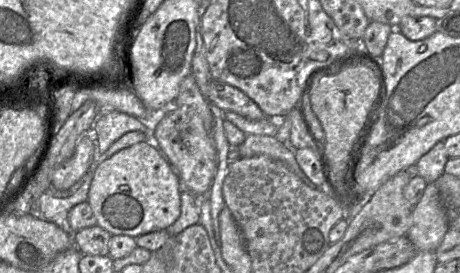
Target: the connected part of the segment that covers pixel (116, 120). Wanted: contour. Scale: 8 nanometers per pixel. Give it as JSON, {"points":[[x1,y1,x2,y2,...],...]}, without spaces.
{"points":[[120,111,101,115,96,121,97,138,101,153,130,131,147,132,147,126,139,118]]}

